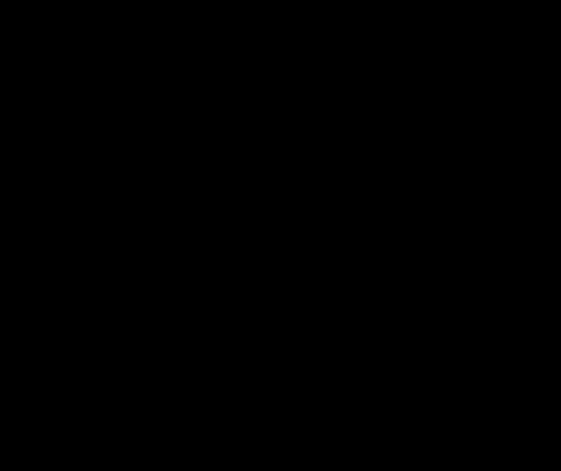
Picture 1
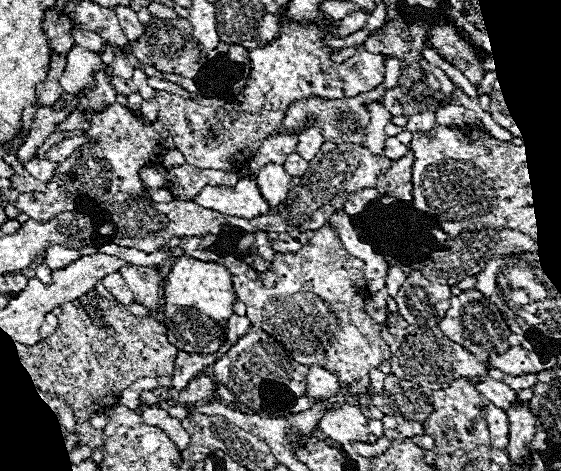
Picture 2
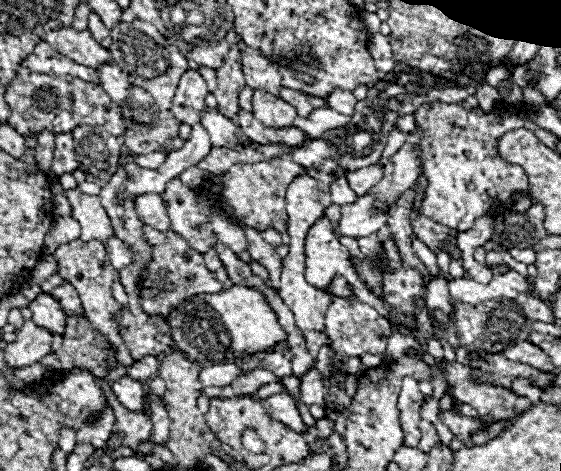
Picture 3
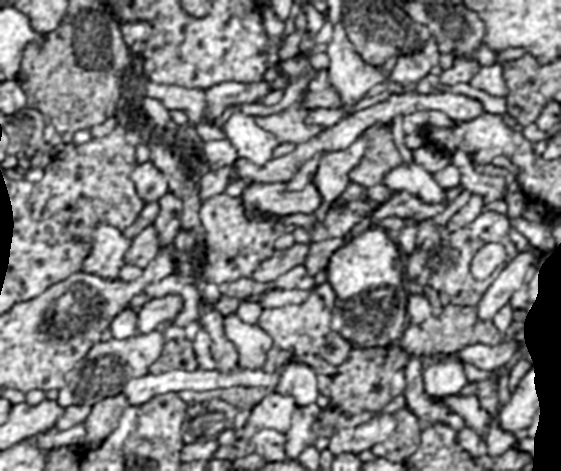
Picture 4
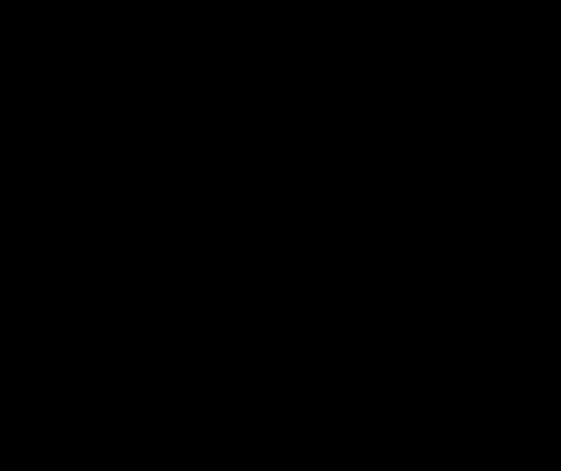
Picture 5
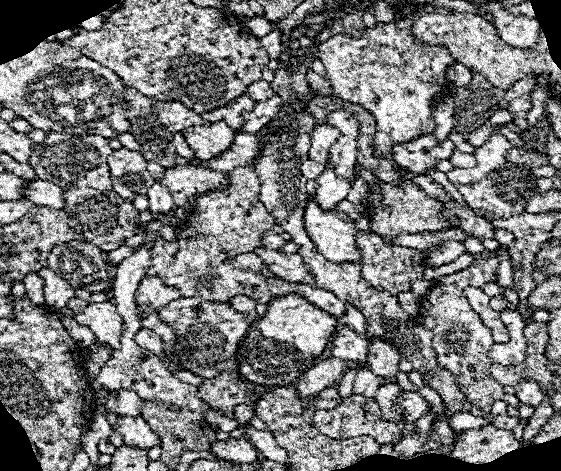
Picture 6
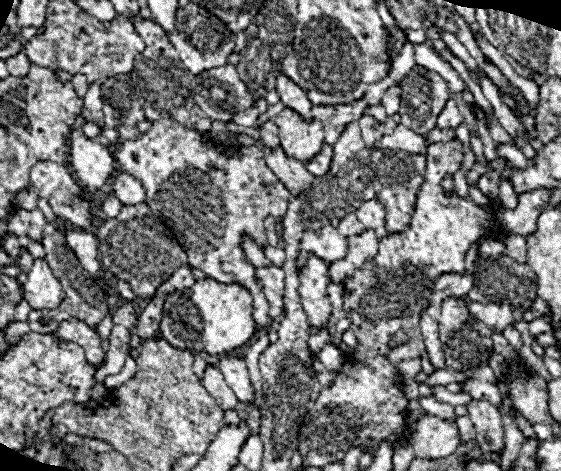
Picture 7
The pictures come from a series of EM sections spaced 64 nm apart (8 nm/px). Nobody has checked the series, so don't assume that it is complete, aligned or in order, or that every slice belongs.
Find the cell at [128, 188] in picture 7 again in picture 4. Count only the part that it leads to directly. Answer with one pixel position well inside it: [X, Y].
[253, 345]

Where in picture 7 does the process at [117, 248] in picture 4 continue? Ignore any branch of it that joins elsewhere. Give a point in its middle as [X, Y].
[291, 95]

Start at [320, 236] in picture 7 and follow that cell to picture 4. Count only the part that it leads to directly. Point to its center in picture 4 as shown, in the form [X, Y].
[253, 143]

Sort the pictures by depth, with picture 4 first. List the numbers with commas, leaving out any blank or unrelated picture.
4, 3, 6, 2, 7

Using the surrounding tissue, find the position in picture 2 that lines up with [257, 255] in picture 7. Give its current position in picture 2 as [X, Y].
[259, 258]

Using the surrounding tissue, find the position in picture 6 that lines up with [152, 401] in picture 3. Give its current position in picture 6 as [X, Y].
[265, 444]

